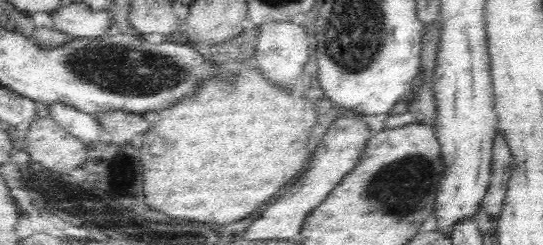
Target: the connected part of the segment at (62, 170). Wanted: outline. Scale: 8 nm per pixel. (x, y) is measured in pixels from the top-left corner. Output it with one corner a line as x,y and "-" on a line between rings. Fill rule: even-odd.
50,116
37,117
25,130
25,151
31,162
64,175
84,166
90,148
58,126

